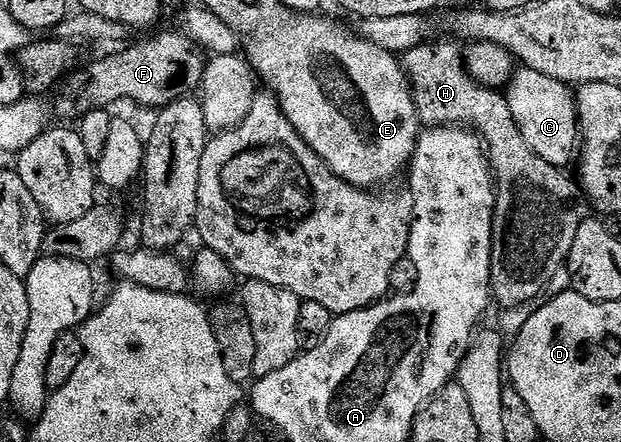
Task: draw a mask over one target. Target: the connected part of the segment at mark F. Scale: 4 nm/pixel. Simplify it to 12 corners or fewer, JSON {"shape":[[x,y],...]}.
{"shape":[[180,29],[70,73],[54,112],[130,98],[160,108],[200,87],[206,55]]}

